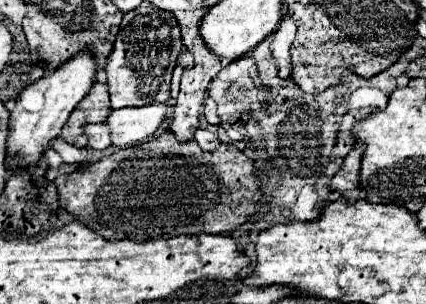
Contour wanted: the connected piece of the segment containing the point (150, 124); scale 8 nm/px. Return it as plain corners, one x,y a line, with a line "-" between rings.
155,102
139,108
121,108
109,114
107,126
111,128
113,146
127,148
139,144
155,134
161,122
167,118
167,104

